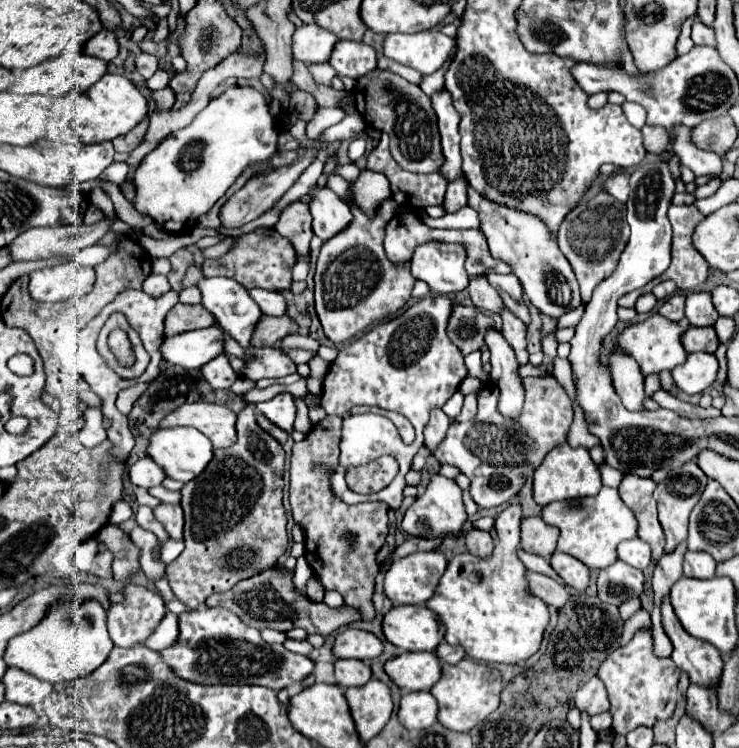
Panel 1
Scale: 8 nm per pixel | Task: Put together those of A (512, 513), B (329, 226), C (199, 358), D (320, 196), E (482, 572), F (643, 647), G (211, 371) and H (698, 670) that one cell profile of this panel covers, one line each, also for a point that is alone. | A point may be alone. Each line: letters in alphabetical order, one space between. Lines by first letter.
A E
B D
C
F
G
H

